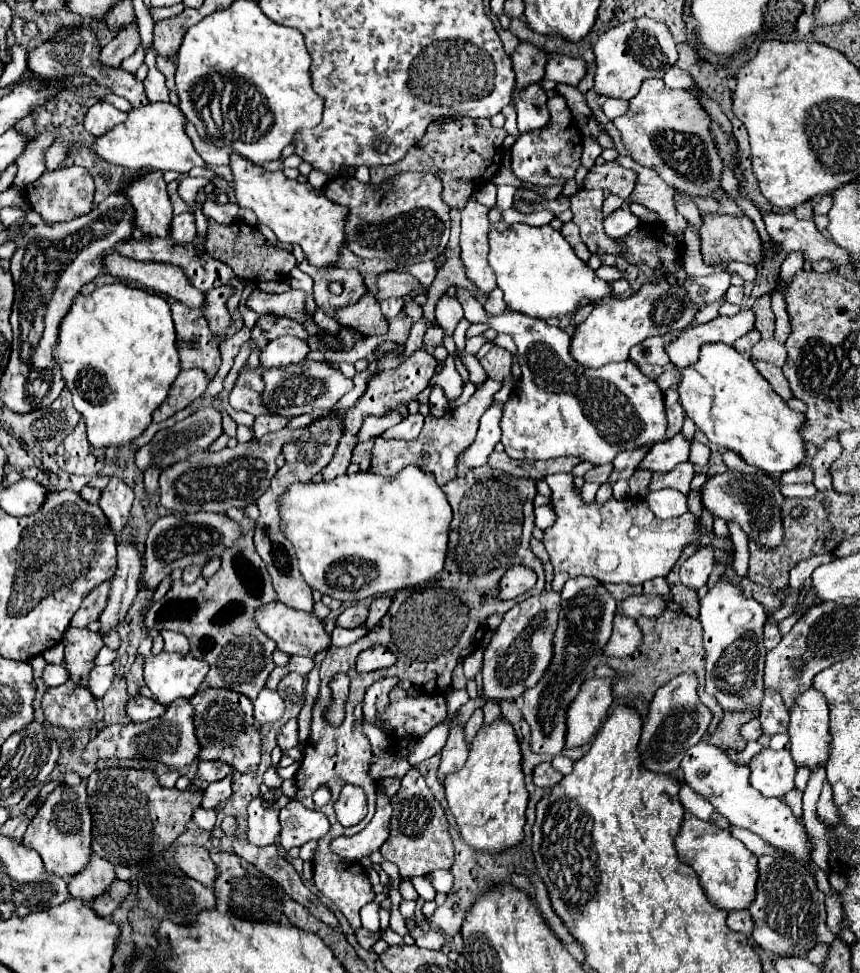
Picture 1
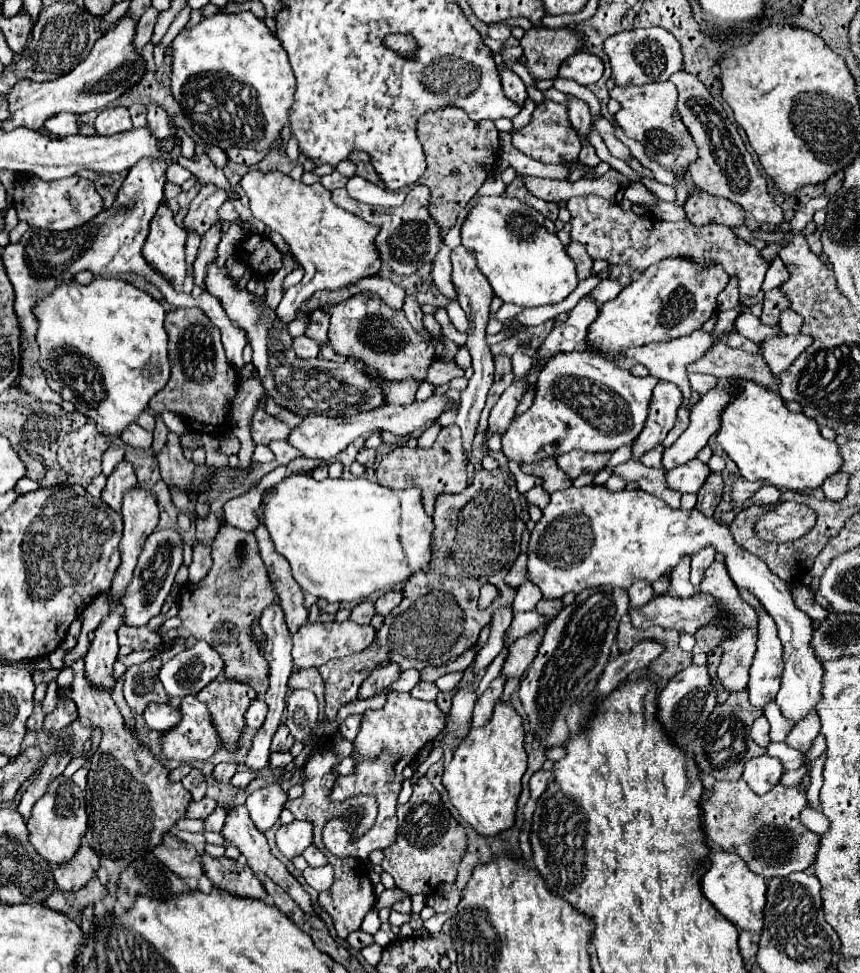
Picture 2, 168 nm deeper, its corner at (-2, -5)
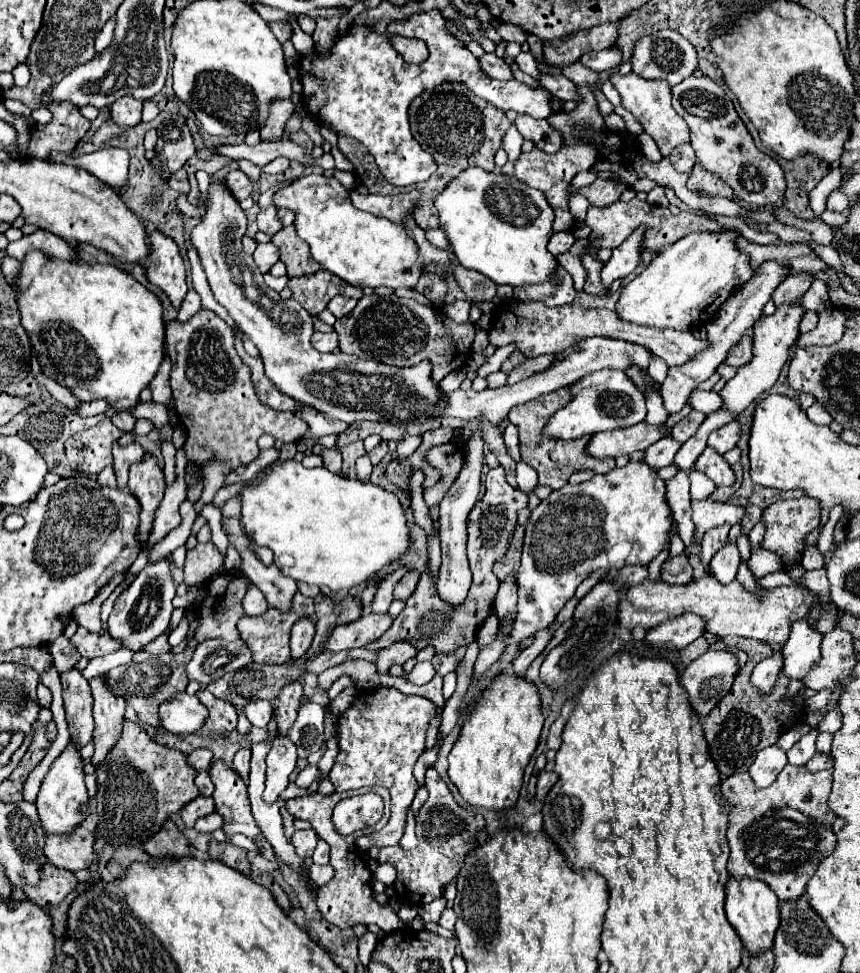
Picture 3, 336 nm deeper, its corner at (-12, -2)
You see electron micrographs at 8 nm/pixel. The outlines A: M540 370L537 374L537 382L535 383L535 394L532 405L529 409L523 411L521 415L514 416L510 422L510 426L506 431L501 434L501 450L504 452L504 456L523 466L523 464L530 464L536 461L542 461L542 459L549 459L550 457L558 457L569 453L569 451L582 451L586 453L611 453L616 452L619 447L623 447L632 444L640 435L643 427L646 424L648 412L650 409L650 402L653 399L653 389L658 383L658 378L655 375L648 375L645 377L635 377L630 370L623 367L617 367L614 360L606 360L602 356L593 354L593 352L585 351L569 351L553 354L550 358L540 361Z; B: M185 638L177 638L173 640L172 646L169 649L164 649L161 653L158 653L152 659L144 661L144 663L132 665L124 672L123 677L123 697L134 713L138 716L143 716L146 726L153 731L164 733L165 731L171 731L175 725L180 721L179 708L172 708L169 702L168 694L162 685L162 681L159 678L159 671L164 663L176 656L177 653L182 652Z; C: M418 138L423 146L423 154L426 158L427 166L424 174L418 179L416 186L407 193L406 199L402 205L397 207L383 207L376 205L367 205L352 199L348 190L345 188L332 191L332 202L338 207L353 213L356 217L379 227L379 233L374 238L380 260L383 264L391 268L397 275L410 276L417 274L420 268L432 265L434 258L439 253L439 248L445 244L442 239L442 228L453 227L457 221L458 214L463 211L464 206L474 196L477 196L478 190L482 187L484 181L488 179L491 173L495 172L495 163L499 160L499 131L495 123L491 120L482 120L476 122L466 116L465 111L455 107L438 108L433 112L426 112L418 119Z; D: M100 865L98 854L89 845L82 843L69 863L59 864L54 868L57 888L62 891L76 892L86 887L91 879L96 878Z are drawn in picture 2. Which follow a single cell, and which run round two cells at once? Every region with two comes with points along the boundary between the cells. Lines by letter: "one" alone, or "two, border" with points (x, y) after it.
A: one
B: two, border (167, 704), (152, 702), (143, 711), (143, 715)
C: two, border (416, 185), (423, 184), (428, 188), (430, 193), (429, 214), (441, 228)
D: one

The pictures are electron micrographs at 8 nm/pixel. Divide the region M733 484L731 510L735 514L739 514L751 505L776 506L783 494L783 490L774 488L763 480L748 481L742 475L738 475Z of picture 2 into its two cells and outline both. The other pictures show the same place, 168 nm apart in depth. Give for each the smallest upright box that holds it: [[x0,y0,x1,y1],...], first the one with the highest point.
[[731,475,766,514],[745,484,783,508]]

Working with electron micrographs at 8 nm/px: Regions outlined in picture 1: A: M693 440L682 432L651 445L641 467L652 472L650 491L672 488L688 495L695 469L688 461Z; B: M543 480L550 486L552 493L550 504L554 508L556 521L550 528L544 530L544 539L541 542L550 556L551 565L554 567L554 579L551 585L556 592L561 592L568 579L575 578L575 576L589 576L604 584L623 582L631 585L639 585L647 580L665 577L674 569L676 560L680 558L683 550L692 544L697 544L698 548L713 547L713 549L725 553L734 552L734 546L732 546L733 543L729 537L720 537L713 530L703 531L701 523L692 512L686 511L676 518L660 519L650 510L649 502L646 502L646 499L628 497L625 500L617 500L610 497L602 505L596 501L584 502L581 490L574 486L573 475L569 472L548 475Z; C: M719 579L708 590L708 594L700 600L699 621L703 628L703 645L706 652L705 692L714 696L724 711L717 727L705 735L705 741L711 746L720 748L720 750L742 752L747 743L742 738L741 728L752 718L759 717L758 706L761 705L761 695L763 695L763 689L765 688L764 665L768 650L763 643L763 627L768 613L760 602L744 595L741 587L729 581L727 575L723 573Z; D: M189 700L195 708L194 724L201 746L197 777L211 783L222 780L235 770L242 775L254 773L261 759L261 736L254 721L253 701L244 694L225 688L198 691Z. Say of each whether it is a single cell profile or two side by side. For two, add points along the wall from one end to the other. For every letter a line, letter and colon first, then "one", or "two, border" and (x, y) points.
A: two, border (687, 461), (682, 461), (663, 473), (653, 473)
B: one
C: two, border (757, 706), (748, 706), (741, 710), (723, 710)
D: two, border (198, 761), (219, 759), (229, 763), (235, 769)

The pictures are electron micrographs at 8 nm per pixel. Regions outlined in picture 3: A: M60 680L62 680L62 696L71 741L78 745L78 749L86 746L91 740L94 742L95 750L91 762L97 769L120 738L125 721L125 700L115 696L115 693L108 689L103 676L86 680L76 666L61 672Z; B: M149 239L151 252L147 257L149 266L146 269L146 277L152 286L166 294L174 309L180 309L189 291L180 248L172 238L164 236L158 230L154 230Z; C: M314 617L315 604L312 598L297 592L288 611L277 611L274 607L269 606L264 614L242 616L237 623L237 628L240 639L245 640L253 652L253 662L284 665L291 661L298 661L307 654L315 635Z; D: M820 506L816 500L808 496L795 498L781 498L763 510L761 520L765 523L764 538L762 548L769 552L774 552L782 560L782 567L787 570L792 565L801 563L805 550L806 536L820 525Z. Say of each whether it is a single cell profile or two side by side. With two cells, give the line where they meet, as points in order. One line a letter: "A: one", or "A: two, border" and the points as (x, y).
A: two, border (89, 680), (88, 683), (92, 697), (92, 718), (94, 722), (91, 739)
B: one
C: two, border (313, 619), (307, 616), (298, 619), (293, 624), (288, 641), (291, 660)
D: one

